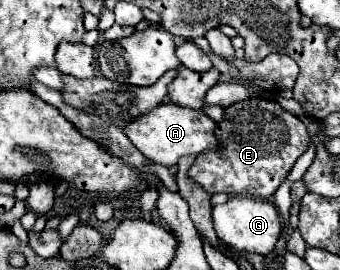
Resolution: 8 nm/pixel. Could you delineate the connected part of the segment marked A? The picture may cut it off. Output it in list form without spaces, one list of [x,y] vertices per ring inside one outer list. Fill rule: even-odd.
[[[159,104],[153,110],[149,110],[147,114],[141,114],[133,122],[125,124],[123,132],[149,160],[169,168],[169,166],[177,164],[177,160],[181,156],[187,156],[187,154],[197,156],[203,150],[217,148],[219,142],[213,134],[215,124],[217,122],[207,118],[203,114],[203,110],[185,110],[181,106],[175,106],[175,104]]]

